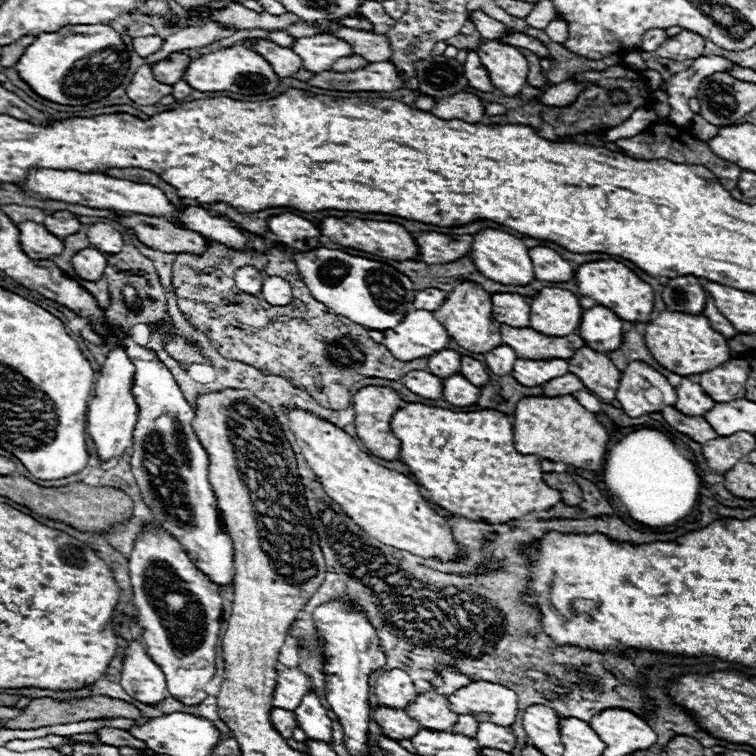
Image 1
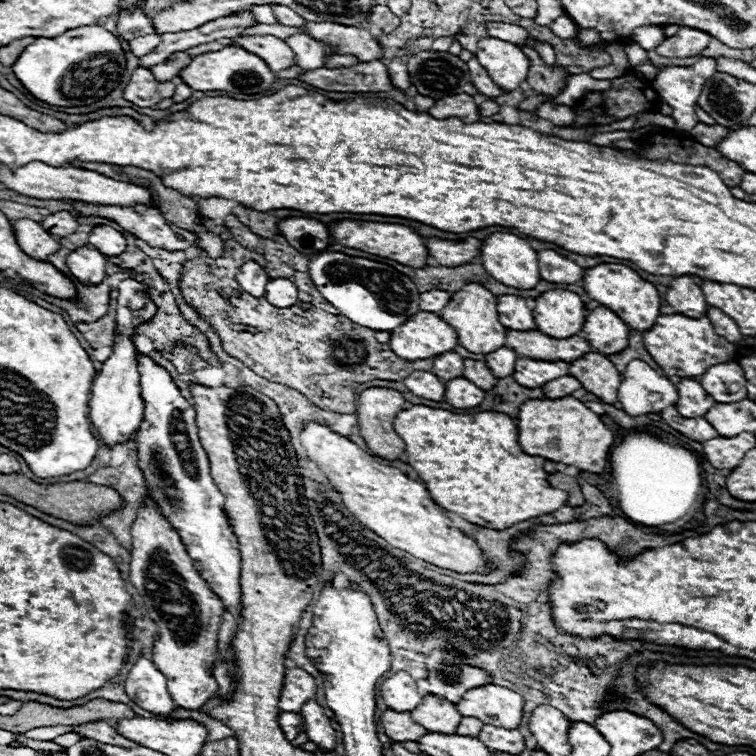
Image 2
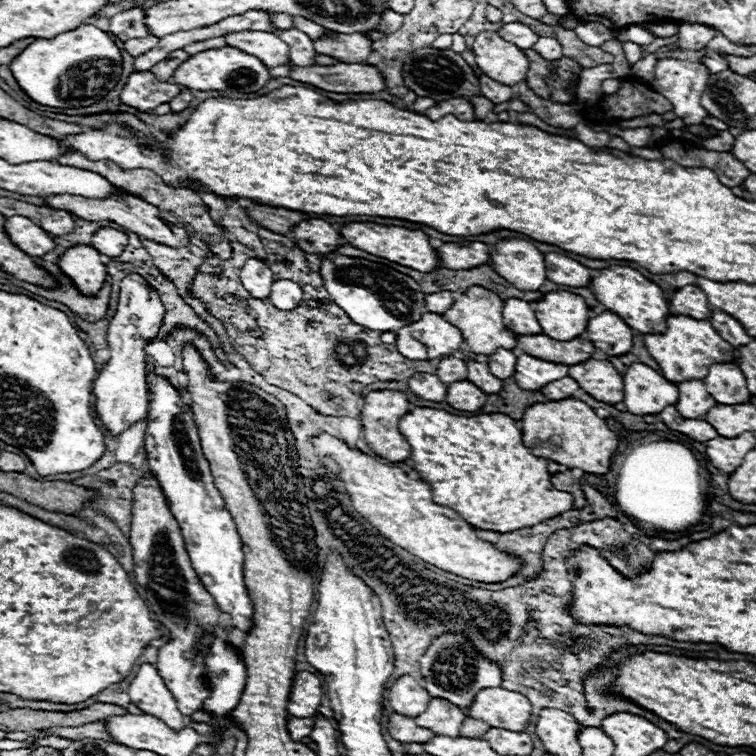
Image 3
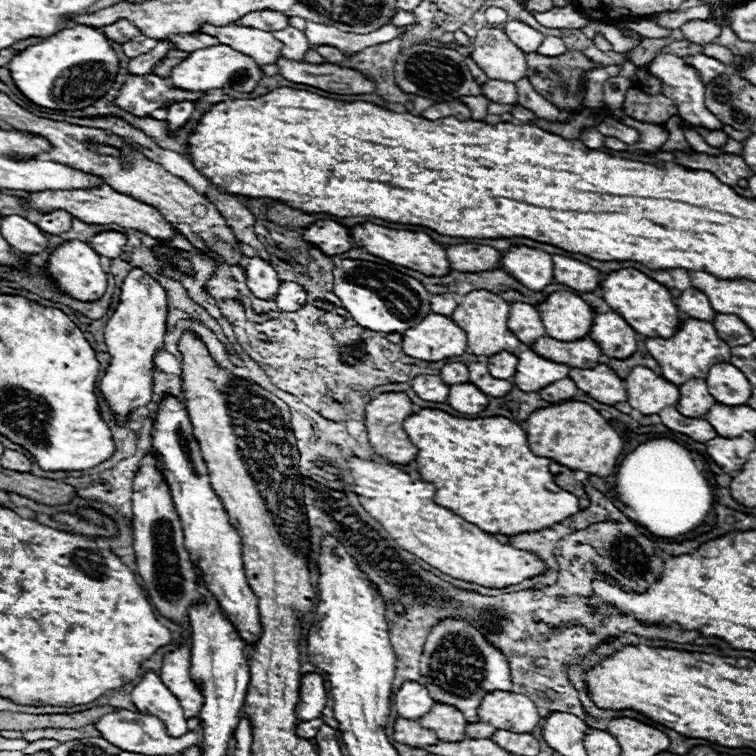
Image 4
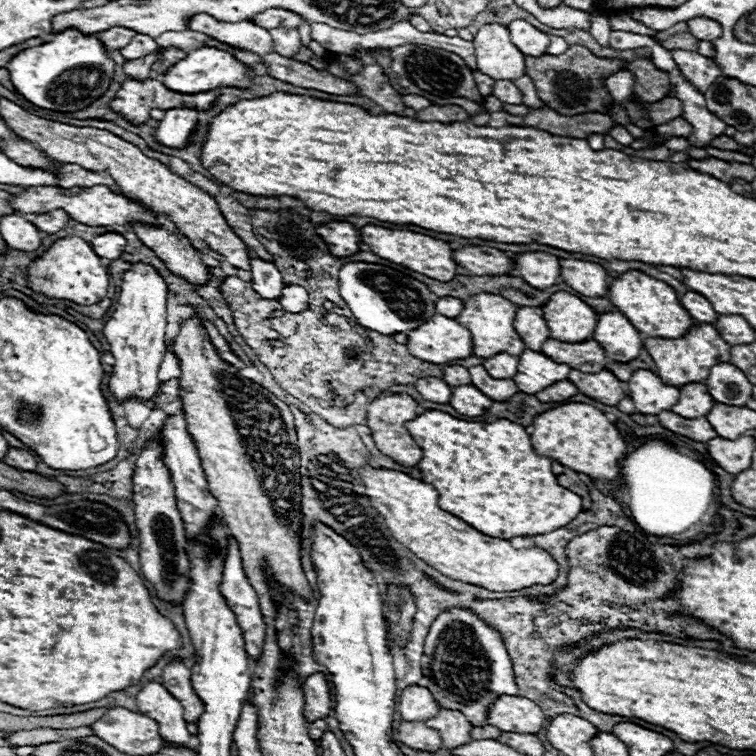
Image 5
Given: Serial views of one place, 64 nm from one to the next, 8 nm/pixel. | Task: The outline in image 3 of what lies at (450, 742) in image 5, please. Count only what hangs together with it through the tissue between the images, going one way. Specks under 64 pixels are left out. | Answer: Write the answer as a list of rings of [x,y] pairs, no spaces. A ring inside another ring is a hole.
[[[432,698],[426,712],[414,718],[418,726],[428,728],[438,736],[460,736],[462,720],[466,720],[462,710],[442,698]]]

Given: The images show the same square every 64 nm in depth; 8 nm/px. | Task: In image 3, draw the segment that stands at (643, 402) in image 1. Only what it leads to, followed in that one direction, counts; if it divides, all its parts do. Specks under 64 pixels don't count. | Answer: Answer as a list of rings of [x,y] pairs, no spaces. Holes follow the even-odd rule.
[[[632,364],[624,378],[624,404],[630,414],[658,414],[678,402],[674,382],[660,376],[646,364]]]

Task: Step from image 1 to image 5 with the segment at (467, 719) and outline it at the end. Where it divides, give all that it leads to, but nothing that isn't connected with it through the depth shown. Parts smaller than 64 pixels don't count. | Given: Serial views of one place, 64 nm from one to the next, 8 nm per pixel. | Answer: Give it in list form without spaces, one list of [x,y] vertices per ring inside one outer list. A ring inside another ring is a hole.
[[[488,724],[488,726],[474,728],[474,730],[472,730],[472,738],[474,738],[474,740],[478,740],[478,738],[480,738],[480,740],[496,740],[496,738],[498,738],[498,732],[500,732],[498,728],[494,728],[494,726]]]

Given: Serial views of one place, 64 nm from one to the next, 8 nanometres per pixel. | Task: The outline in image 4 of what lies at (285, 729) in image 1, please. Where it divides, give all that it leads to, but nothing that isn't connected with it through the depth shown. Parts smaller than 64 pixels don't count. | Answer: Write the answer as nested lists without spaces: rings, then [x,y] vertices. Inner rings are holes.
[[[320,718],[308,720],[308,722],[300,722],[298,728],[296,728],[296,732],[298,732],[300,736],[304,736],[304,738],[314,738],[314,736],[318,734],[318,728],[320,728],[322,724],[324,724],[324,722],[322,722]]]

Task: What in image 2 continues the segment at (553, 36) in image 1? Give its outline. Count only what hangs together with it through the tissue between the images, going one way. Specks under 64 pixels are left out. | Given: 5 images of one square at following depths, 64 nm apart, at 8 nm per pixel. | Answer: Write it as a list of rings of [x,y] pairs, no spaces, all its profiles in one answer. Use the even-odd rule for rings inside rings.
[[[566,15],[560,16],[554,20],[550,28],[556,36],[562,39],[572,38],[576,32],[576,24]]]

